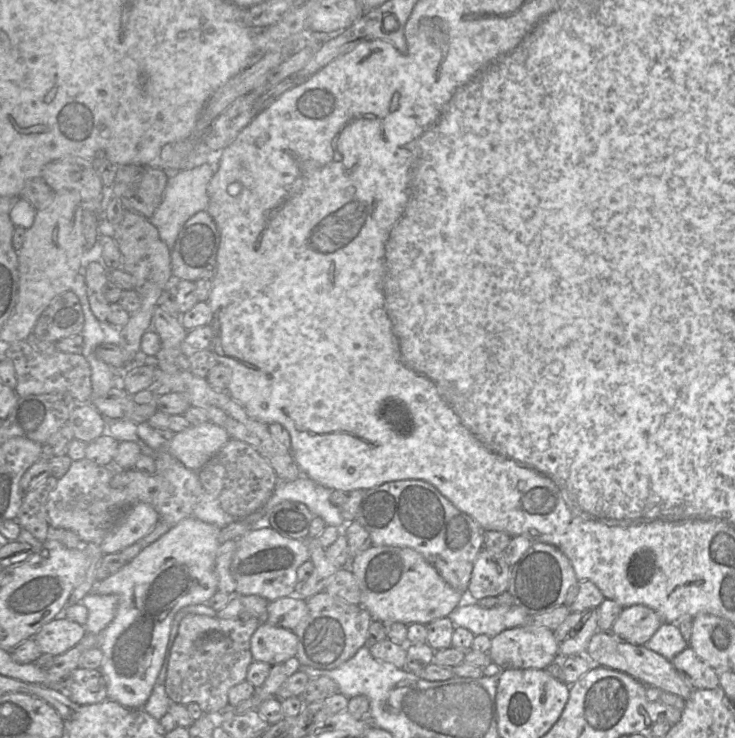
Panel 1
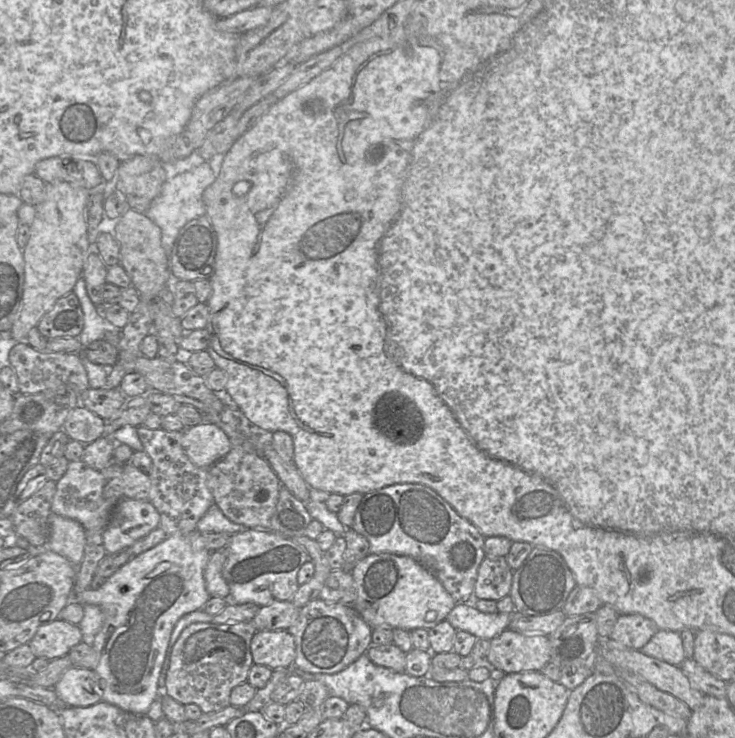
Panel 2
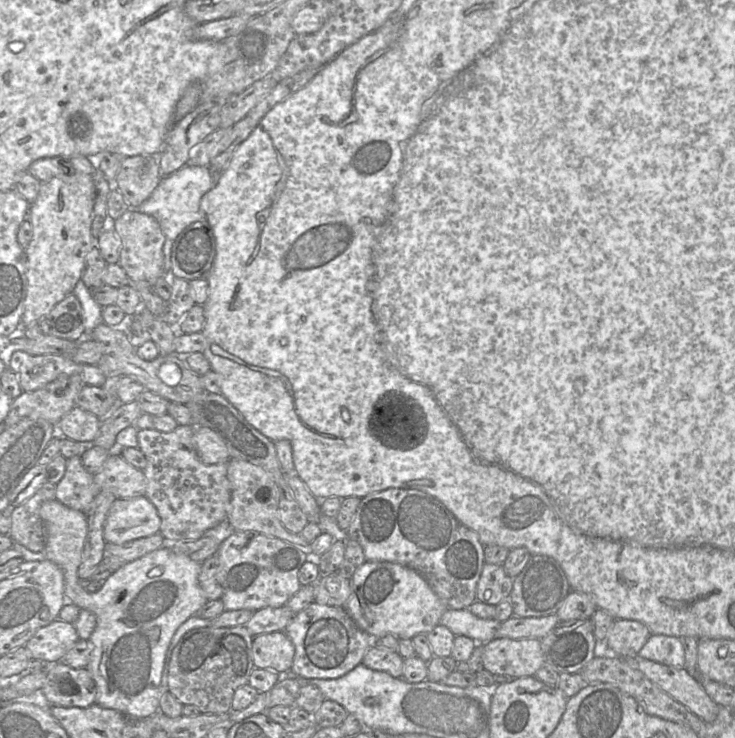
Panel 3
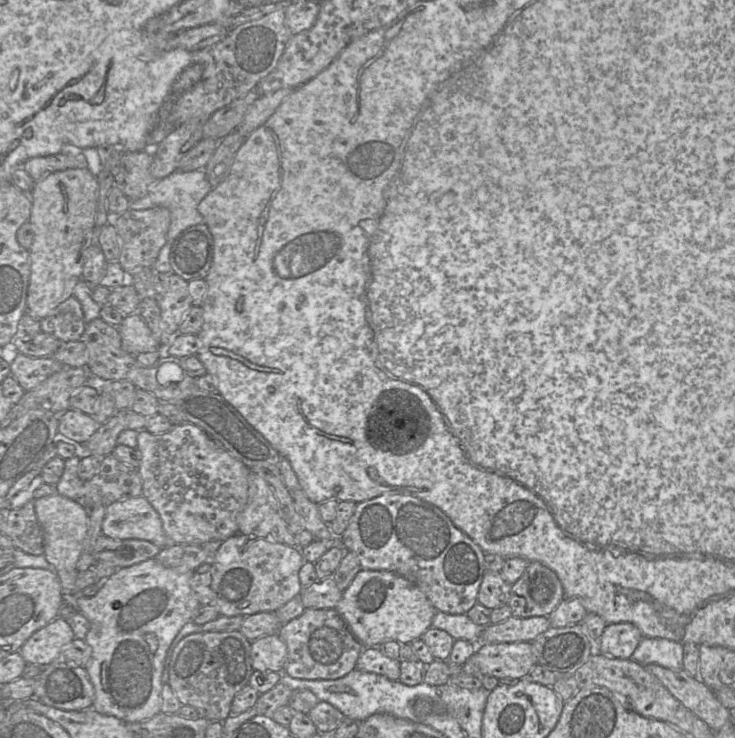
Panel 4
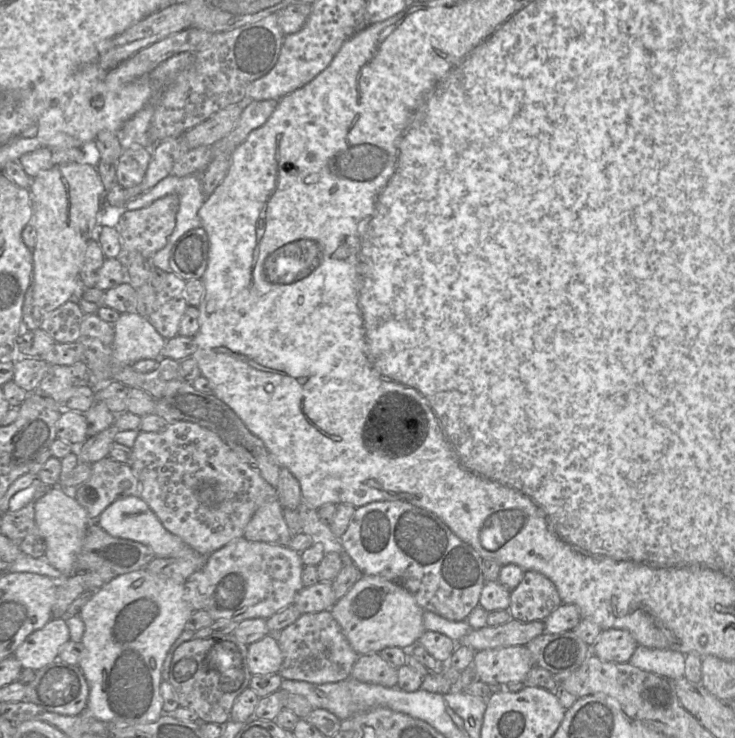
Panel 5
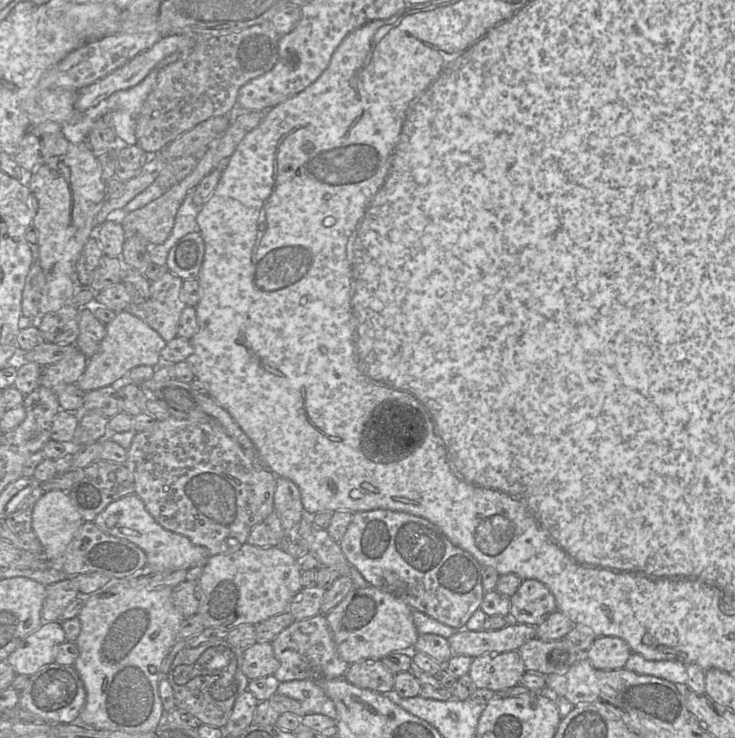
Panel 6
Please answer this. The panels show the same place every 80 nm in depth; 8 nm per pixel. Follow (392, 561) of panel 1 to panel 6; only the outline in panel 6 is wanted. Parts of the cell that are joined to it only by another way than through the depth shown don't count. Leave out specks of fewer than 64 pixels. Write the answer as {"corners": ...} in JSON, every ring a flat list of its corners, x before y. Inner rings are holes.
{"corners":[[372,585,352,588,327,615,339,656,349,664,367,659,381,660,398,650,413,650,419,633,413,621,413,609,402,600]]}

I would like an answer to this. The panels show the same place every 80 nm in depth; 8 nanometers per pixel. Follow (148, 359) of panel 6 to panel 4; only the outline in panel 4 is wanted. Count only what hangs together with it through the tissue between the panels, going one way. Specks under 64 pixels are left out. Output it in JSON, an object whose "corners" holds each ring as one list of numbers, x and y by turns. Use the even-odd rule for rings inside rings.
{"corners":[[137,312,123,316,118,329,123,350,135,357,140,353,163,350,163,347,154,338,150,328]]}

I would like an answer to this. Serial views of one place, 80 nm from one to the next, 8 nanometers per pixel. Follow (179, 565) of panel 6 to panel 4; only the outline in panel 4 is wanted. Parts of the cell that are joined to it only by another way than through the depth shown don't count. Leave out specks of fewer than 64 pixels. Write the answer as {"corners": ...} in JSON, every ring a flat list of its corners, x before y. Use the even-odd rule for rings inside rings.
{"corners":[[142,495,107,506,102,534,112,539,146,540,160,548,170,544,160,515]]}

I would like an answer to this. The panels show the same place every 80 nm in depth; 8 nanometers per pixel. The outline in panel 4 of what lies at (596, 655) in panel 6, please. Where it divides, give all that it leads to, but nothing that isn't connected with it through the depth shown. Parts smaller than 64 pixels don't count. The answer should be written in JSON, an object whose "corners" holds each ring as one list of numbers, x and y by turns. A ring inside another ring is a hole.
{"corners":[[631,622,607,624,597,642,597,650,605,656,631,659,642,638,641,630]]}

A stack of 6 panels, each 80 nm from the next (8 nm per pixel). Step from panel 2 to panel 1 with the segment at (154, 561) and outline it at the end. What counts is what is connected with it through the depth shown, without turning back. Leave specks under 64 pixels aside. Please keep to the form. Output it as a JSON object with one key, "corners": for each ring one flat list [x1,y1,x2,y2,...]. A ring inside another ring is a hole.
{"corners":[[194,516,185,518,92,590,118,597,114,619,99,634,98,647,103,653,99,669,106,681,108,699,127,708,143,708,149,699,176,614,184,607,206,603,218,591,215,565,221,529]]}

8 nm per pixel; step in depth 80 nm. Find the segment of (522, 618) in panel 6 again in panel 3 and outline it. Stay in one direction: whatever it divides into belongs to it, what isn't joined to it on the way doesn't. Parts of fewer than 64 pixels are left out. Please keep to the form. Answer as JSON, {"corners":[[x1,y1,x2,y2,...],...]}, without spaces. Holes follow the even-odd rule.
{"corners":[[542,554,531,555,525,568,513,578,510,601,514,616,541,617,555,614,570,591,566,573,557,560]]}

